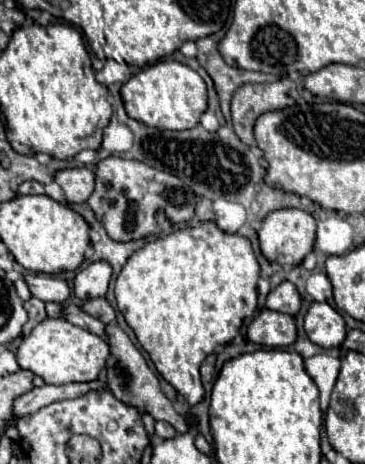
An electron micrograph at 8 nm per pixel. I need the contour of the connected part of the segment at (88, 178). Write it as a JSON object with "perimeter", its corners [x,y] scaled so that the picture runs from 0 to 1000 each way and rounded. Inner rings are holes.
{"perimeter":[[[241,362],[159,366],[148,388],[175,409],[186,435],[236,435],[258,409],[258,371]]]}

